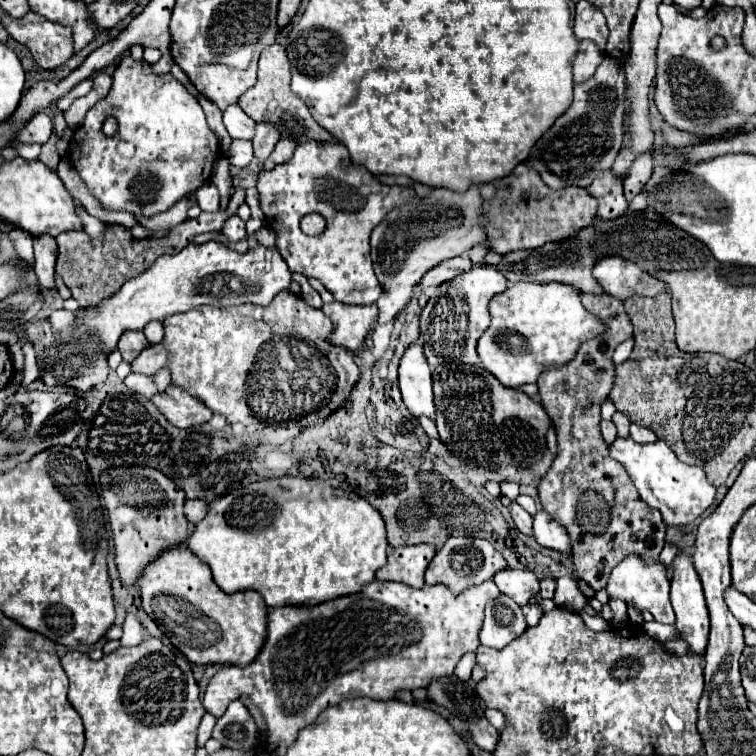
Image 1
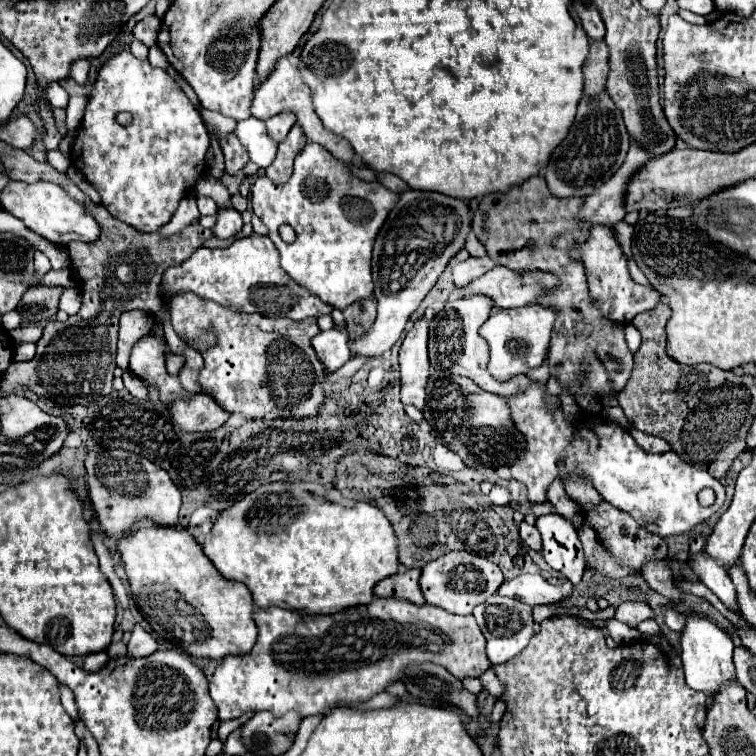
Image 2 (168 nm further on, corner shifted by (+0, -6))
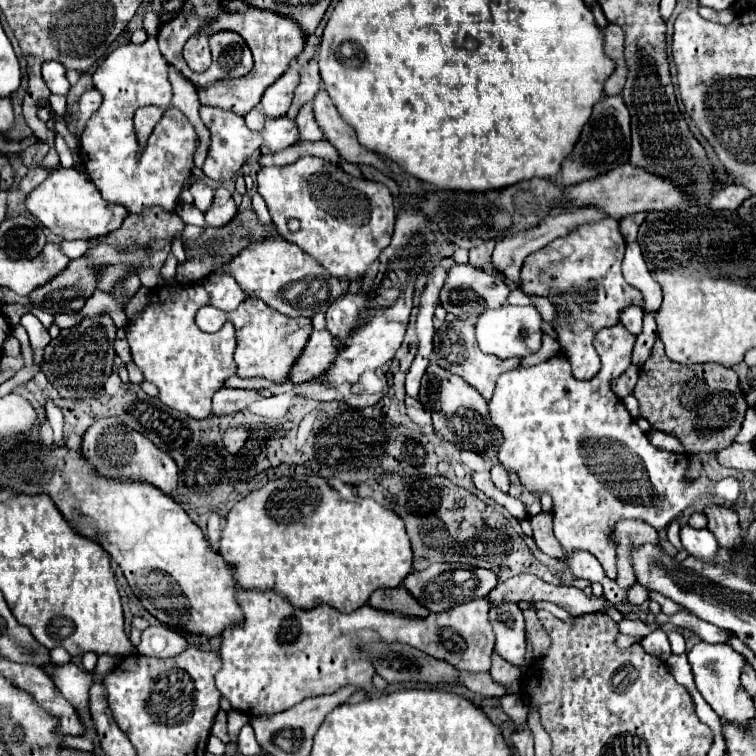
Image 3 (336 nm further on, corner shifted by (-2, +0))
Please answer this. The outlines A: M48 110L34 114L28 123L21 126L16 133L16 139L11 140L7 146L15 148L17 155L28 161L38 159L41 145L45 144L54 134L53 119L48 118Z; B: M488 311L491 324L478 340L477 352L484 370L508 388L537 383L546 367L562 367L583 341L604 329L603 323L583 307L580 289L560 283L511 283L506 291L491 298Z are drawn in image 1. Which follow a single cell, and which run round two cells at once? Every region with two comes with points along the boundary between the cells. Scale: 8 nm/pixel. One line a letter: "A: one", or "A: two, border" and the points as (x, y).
A: two, border (16, 140), (25, 143), (34, 142), (41, 144)
B: one

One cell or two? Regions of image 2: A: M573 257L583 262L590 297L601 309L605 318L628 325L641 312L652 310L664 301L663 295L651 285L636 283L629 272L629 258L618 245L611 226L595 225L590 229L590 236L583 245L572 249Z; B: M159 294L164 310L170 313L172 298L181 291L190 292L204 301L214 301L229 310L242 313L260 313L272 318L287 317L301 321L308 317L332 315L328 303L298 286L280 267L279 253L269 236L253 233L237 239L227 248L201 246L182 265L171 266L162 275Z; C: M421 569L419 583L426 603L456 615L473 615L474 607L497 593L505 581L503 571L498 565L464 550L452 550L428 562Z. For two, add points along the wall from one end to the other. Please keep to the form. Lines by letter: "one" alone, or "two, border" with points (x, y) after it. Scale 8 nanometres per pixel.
A: one
B: one
C: one

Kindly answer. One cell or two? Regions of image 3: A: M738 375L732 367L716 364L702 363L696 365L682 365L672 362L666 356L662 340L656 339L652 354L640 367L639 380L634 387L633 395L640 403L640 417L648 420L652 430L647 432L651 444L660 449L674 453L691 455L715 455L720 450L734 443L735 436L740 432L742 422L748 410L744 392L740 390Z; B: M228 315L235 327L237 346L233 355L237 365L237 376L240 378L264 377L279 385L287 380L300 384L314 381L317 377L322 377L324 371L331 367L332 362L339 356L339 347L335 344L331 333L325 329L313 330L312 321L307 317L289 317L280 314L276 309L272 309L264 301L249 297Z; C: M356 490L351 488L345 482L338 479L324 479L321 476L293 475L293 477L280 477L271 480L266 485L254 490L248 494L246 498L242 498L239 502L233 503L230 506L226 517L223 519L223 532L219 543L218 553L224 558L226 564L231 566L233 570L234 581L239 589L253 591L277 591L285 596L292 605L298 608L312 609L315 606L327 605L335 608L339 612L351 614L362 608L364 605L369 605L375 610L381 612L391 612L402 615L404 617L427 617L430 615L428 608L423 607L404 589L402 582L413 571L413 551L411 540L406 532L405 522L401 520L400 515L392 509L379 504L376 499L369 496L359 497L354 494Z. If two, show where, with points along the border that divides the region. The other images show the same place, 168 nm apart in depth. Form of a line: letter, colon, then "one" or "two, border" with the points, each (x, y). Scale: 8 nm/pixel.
A: two, border (652, 429), (671, 433), (687, 453)
B: two, border (313, 330), (303, 346), (303, 350), (290, 368), (289, 379)
C: two, border (400, 586), (376, 589), (369, 596), (367, 604)

